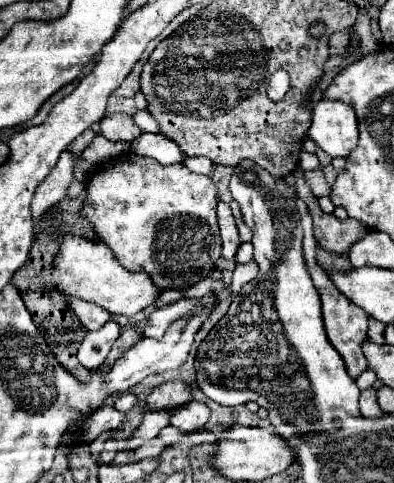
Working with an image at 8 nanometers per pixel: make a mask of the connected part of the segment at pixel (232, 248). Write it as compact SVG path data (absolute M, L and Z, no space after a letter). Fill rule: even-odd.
M219 202L219 204L217 204L217 216L219 216L221 238L223 238L223 252L221 252L221 256L223 256L225 260L233 260L235 254L237 254L237 248L239 248L241 240L239 240L239 232L237 232L235 218L233 218L233 214L231 214L229 204Z

